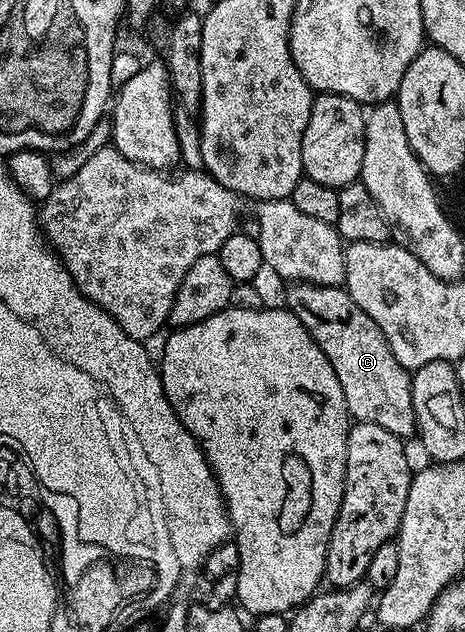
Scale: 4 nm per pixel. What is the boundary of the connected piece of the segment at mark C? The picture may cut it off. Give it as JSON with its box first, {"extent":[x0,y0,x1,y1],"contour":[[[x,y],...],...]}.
{"extent":[287,283,416,437],"contour":[[[292,283],[289,286],[287,310],[293,311],[302,321],[302,325],[314,337],[318,349],[326,353],[326,361],[334,365],[334,373],[338,381],[342,381],[342,393],[346,393],[348,414],[353,420],[362,423],[377,423],[382,429],[390,429],[390,433],[401,437],[416,435],[416,418],[414,417],[414,401],[412,400],[412,376],[394,357],[382,329],[349,297],[343,286],[318,287],[308,283]]]}

